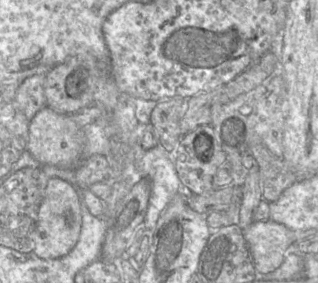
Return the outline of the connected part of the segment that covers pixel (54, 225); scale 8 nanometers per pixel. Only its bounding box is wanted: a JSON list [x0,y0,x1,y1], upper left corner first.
[33,177,83,259]

